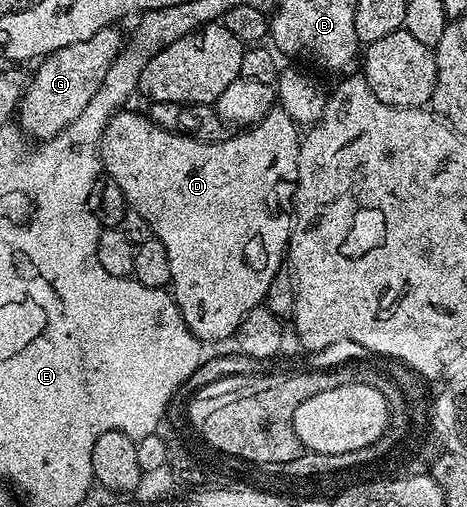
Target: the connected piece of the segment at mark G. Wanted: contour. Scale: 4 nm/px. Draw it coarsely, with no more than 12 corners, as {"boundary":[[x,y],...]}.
{"boundary":[[113,26],[35,65],[18,127],[53,140],[86,110],[126,43]]}

